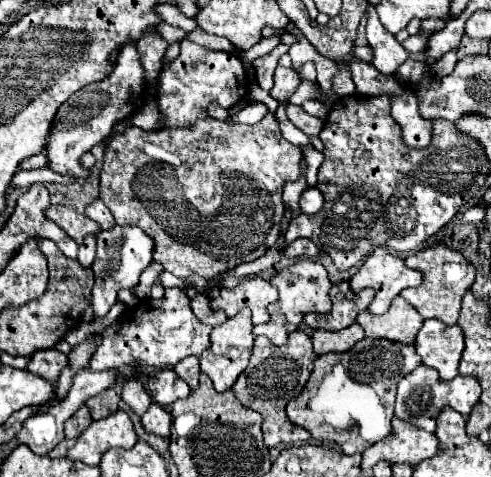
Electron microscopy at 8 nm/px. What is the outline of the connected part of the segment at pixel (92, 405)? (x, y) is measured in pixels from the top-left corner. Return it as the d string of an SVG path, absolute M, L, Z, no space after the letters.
M114 384L112 388L106 388L104 392L100 392L98 396L88 398L86 406L90 408L92 420L100 420L100 418L106 418L106 416L114 414L118 410L120 394L122 394L122 388L118 384Z

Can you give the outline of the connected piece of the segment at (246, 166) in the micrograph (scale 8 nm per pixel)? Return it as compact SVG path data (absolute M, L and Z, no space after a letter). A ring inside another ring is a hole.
M148 100L136 116L132 116L134 126L138 128L128 128L124 134L112 136L106 144L104 168L100 174L100 198L110 208L116 224L140 226L154 238L154 260L178 278L188 278L192 274L216 278L242 262L254 262L266 254L280 234L280 220L284 216L282 188L286 182L296 182L302 176L302 152L298 146L284 140L274 114L268 112L254 126L220 122L228 118L228 112L230 116L238 114L238 107L236 104L230 110L222 110L218 104L212 104L212 108L208 108L209 118L197 120L189 128L160 130L160 108L156 100ZM138 182L144 182L146 186L142 198L138 198Z

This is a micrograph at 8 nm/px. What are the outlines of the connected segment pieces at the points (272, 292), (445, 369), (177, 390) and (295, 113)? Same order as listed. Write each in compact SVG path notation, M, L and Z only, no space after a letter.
M248 278L234 288L222 288L218 296L212 298L212 308L224 310L226 316L234 316L240 308L250 308L252 322L262 324L270 320L266 308L276 300L278 292L270 282L262 278Z
M436 318L424 320L424 326L416 336L416 352L422 356L422 362L426 366L436 368L440 372L440 380L452 380L458 376L458 362L462 350L464 350L464 334L458 326L444 326L444 322Z
M170 368L156 370L154 374L148 376L148 390L154 398L154 402L162 406L170 406L180 398L188 398L190 386L176 376L176 372Z
M288 106L286 114L288 114L288 120L290 120L296 128L300 128L304 134L308 134L308 136L318 136L318 134L320 134L324 122L318 120L318 118L312 118L310 114L306 114L306 112L302 110L302 106Z

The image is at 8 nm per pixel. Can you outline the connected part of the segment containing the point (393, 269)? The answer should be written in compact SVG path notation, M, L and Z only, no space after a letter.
M376 248L350 278L350 288L354 292L360 292L362 288L374 288L376 298L368 310L372 314L384 314L390 302L406 286L418 286L420 282L422 272L408 268L402 258L390 254L386 248Z

